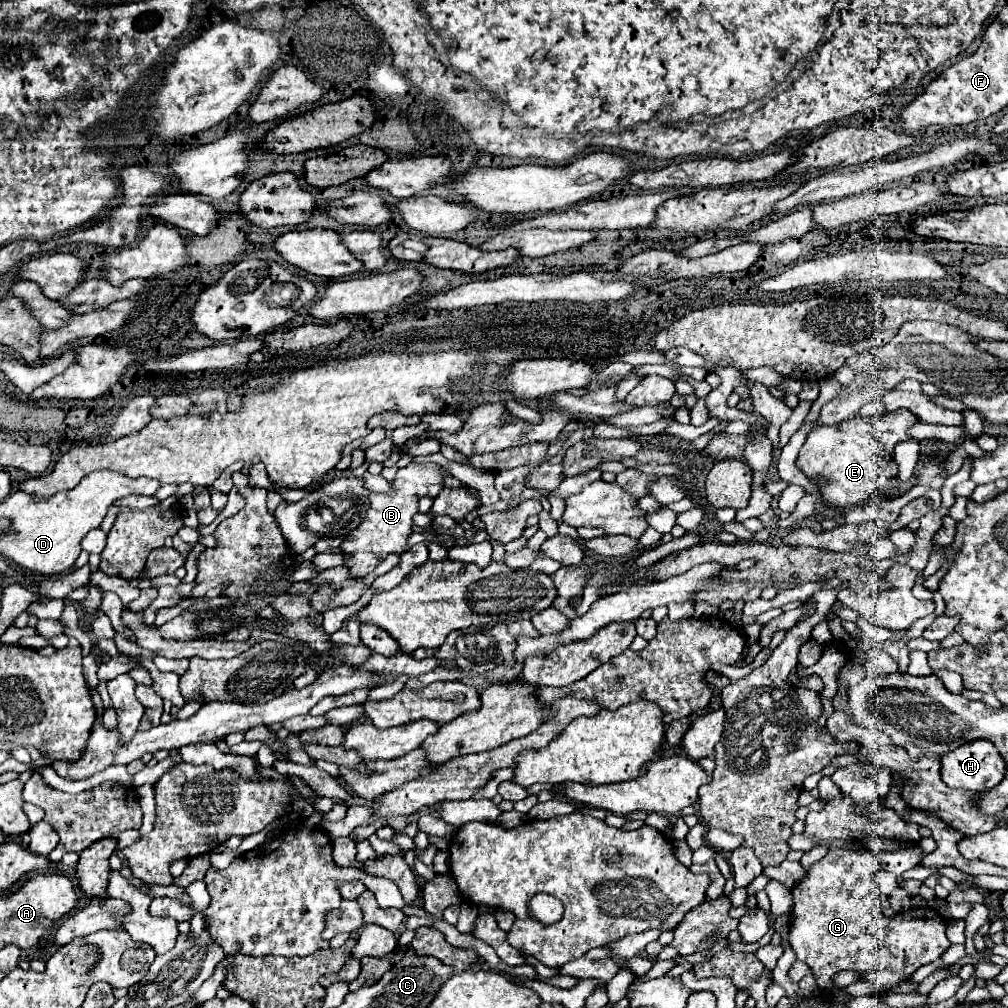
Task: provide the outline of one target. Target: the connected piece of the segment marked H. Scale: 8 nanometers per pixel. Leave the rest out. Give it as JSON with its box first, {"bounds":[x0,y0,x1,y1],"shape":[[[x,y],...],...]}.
{"bounds":[941,740,1007,792],"shape":[[[973,740],[941,758],[941,778],[949,788],[985,792],[997,786],[1007,766],[989,740]]]}

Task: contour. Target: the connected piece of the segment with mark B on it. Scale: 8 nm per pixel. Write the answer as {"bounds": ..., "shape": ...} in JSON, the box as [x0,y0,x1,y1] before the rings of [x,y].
{"bounds":[331,464,451,578],"shape":[[[409,464],[397,472],[397,478],[391,482],[393,492],[389,494],[369,494],[369,508],[361,520],[361,524],[345,534],[343,544],[333,548],[331,552],[341,552],[343,566],[351,572],[353,578],[361,578],[375,570],[379,562],[383,562],[389,554],[403,554],[407,546],[407,538],[413,532],[413,516],[419,512],[419,498],[429,496],[437,498],[437,494],[445,488],[445,478],[451,476],[447,468],[437,464]]]}

